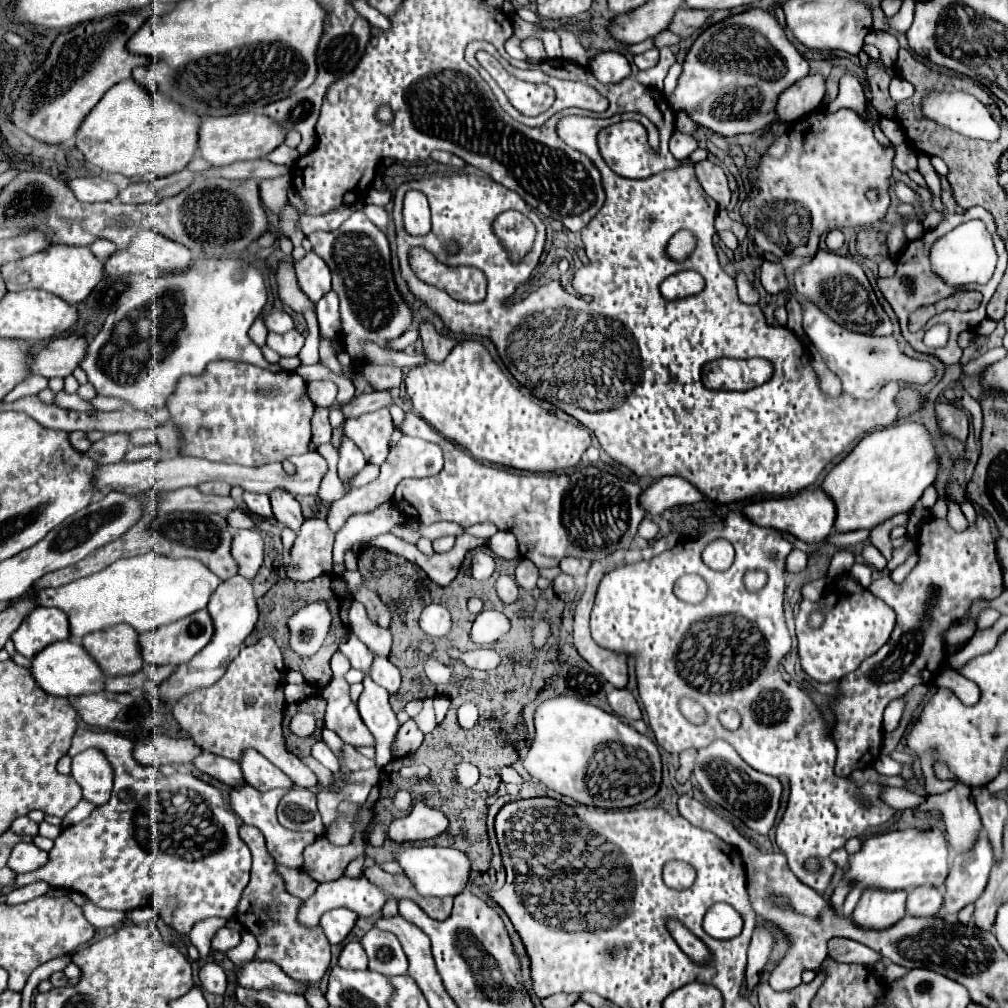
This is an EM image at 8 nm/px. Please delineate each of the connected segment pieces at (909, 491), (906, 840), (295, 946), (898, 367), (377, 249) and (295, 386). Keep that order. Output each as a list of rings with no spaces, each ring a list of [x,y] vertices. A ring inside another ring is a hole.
[[[909,420],[903,424],[895,424],[883,430],[875,430],[867,434],[823,480],[823,490],[831,494],[833,502],[837,504],[837,520],[835,530],[837,532],[851,532],[861,528],[873,528],[875,524],[901,514],[911,512],[911,508],[919,502],[923,490],[933,484],[939,472],[939,460],[937,460],[937,448],[933,436],[927,432],[927,428],[921,422]]]
[[[915,828],[895,830],[865,840],[861,852],[849,856],[849,864],[851,868],[845,874],[845,880],[851,880],[853,884],[861,886],[875,886],[887,890],[911,890],[923,884],[943,886],[949,874],[949,844],[943,832]]]
[[[243,824],[239,828],[239,834],[243,842],[249,846],[253,854],[253,868],[251,868],[251,880],[247,888],[243,890],[243,898],[239,902],[237,920],[243,924],[245,930],[255,934],[259,942],[259,950],[255,954],[257,960],[269,960],[275,962],[285,974],[291,978],[305,982],[305,984],[319,984],[323,974],[329,968],[331,962],[331,950],[329,942],[323,934],[323,930],[317,928],[303,928],[297,922],[297,910],[303,904],[299,898],[287,894],[283,880],[279,880],[279,874],[275,872],[275,860],[265,848],[265,838],[255,830],[253,826]]]
[[[801,298],[801,306],[803,306],[803,330],[809,336],[811,344],[817,348],[817,352],[821,354],[825,366],[841,380],[845,394],[849,394],[853,398],[871,400],[891,380],[903,382],[909,386],[925,386],[927,382],[931,382],[937,376],[937,370],[929,360],[917,360],[917,358],[905,356],[893,334],[891,336],[873,336],[873,334],[853,332],[853,330],[847,330],[847,328],[839,326],[837,322],[833,322],[811,300]]]
[[[355,204],[349,220],[333,232],[315,230],[309,236],[313,252],[321,256],[333,276],[333,290],[341,300],[341,340],[347,354],[351,356],[351,366],[361,374],[373,390],[399,388],[403,382],[403,368],[379,364],[375,366],[367,354],[363,342],[375,342],[385,350],[395,350],[389,346],[391,340],[399,338],[413,320],[409,302],[397,290],[393,268],[391,268],[391,248],[387,236],[365,216],[363,206]]]
[[[235,360],[211,362],[199,376],[181,376],[175,392],[167,400],[167,408],[171,420],[183,426],[183,434],[187,434],[187,456],[241,466],[265,466],[283,462],[293,454],[305,454],[311,442],[311,418],[315,414],[315,404],[307,394],[307,382],[297,372],[271,372]]]

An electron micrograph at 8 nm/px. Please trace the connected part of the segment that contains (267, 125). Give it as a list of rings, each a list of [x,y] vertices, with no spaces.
[[[231,114],[231,116],[209,116],[199,128],[199,154],[213,166],[227,166],[239,160],[255,160],[267,156],[271,150],[285,142],[283,126],[267,114]]]

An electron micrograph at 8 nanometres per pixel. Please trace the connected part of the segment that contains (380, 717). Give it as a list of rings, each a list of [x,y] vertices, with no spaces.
[[[363,678],[363,686],[365,690],[357,702],[357,708],[369,732],[375,736],[375,762],[382,769],[391,760],[391,744],[395,742],[401,724],[389,706],[389,692],[371,678]]]

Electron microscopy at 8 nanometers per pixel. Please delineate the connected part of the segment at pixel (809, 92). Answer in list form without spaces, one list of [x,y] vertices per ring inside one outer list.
[[[809,74],[799,82],[795,82],[779,98],[779,106],[777,106],[779,120],[791,122],[809,114],[813,108],[817,108],[817,104],[823,102],[825,88],[827,88],[827,80],[823,74]]]

